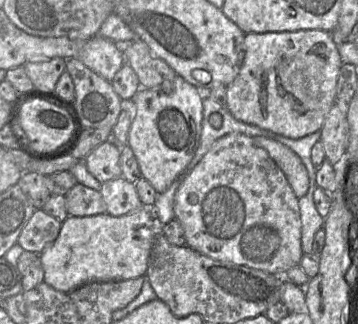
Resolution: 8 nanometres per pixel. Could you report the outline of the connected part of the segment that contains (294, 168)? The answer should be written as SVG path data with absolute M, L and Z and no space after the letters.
M266 137L252 138L254 145L264 149L285 175L295 196L303 197L309 189L307 170L299 156L287 146Z

